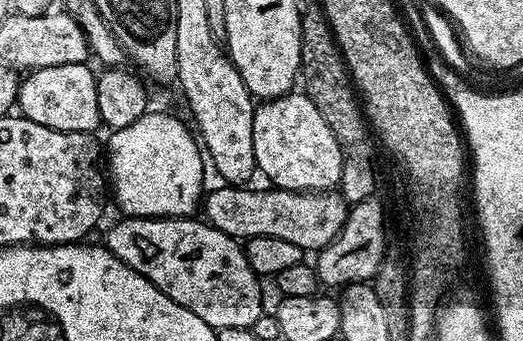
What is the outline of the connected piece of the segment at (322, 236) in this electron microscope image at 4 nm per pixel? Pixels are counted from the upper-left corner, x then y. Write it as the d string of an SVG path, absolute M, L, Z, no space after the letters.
M227 183L219 186L212 194L210 192L202 201L202 217L208 224L213 225L218 231L237 239L249 239L251 237L277 237L284 239L303 251L319 251L325 249L332 242L333 237L340 234L344 227L346 209L343 204L328 205L330 199L328 193L299 193L289 189L248 189L252 187L237 187Z

